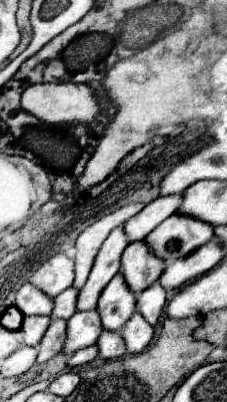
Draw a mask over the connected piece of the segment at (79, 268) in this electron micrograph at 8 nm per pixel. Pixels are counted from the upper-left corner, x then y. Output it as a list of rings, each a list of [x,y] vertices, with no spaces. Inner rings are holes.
[[[130,203],[126,207],[120,207],[118,211],[102,217],[100,221],[96,221],[94,225],[90,225],[88,229],[84,229],[80,233],[80,237],[76,239],[76,279],[74,279],[76,289],[82,289],[82,285],[86,283],[88,273],[94,265],[94,259],[96,259],[104,239],[110,235],[110,231],[114,227],[126,223],[130,217],[134,217],[142,209],[144,209],[144,203]]]

